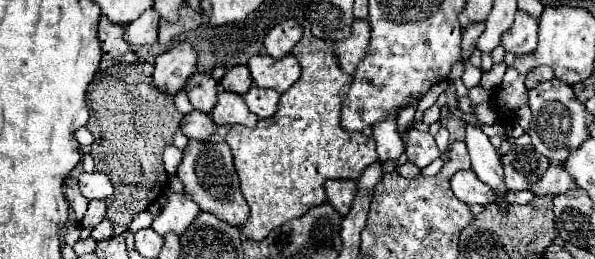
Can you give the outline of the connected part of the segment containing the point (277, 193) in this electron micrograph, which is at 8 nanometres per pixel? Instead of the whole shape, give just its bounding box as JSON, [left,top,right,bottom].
[227,23,379,241]

